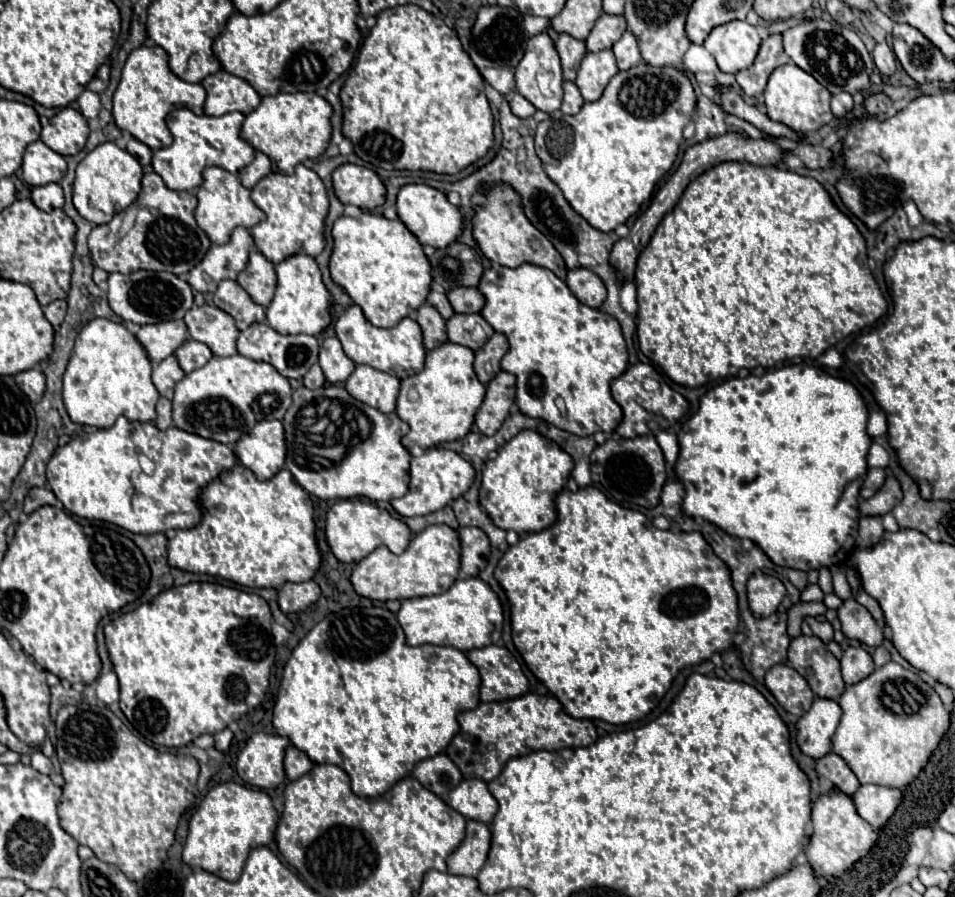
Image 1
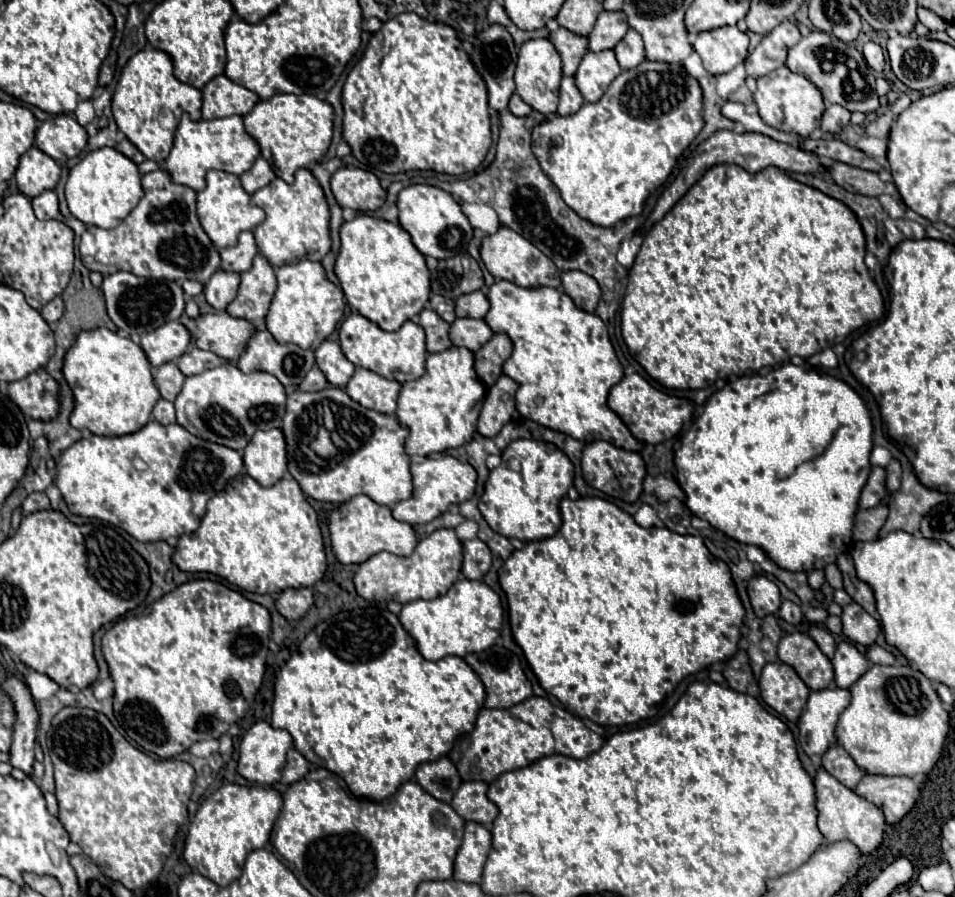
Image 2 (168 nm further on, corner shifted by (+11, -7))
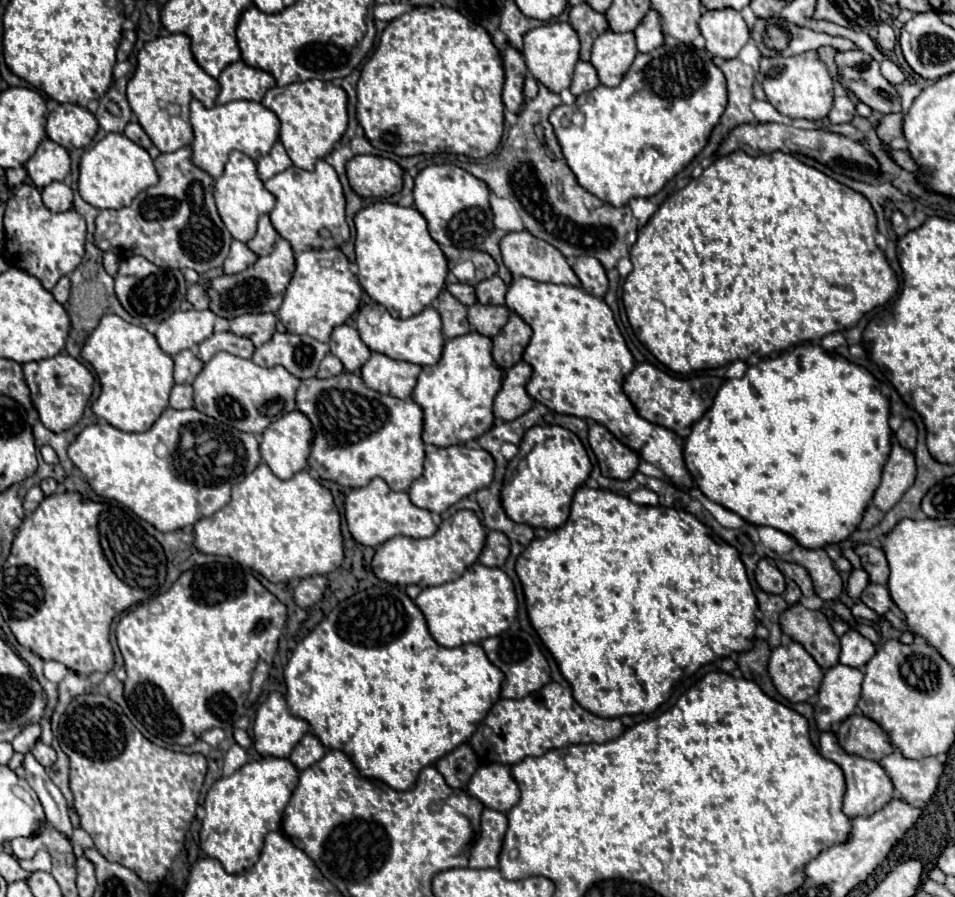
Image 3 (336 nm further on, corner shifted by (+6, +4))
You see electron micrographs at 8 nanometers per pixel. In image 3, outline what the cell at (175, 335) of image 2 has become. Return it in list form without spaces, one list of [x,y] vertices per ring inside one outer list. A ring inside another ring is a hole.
[[[178,310],[168,320],[160,322],[156,330],[156,340],[166,354],[176,356],[178,352],[188,348],[192,350],[200,342],[210,338],[214,332],[214,320],[216,314],[210,310]]]

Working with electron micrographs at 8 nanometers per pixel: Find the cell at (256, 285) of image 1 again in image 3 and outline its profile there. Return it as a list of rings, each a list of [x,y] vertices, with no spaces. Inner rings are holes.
[[[278,238],[272,254],[258,258],[256,264],[248,266],[244,272],[238,274],[220,274],[216,278],[210,280],[208,288],[206,288],[206,296],[210,298],[210,310],[226,320],[238,318],[242,314],[262,314],[262,312],[272,312],[276,314],[284,292],[292,280],[296,268],[296,260],[294,260],[294,250],[290,246],[288,240]]]

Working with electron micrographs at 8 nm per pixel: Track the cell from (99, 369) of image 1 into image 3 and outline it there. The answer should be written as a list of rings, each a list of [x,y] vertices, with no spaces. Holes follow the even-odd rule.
[[[108,314],[100,320],[96,330],[90,334],[88,342],[82,348],[82,358],[88,360],[94,368],[96,374],[102,382],[102,394],[100,398],[92,404],[92,410],[98,418],[104,418],[112,426],[124,432],[146,432],[162,414],[164,408],[168,408],[168,396],[174,386],[174,360],[164,354],[154,338],[146,328],[134,326],[126,320],[122,320],[116,314]]]

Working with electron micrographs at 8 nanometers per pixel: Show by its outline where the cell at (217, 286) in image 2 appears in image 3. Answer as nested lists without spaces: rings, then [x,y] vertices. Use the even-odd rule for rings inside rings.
[[[234,240],[234,242],[232,242],[232,248],[230,248],[230,254],[228,254],[228,258],[224,260],[224,272],[226,272],[226,274],[242,272],[242,270],[246,270],[248,266],[252,266],[256,260],[258,260],[258,256],[248,248],[246,242]]]

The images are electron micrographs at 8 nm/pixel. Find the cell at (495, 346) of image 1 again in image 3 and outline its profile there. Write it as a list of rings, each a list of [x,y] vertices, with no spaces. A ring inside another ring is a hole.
[[[512,314],[508,324],[500,330],[498,336],[494,336],[494,360],[500,368],[508,370],[514,364],[518,364],[522,360],[524,348],[528,346],[532,338],[532,328],[518,316]]]

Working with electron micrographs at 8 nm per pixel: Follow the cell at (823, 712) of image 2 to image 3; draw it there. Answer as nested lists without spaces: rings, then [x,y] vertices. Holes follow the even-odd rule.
[[[836,664],[824,672],[818,702],[814,706],[820,730],[830,730],[834,722],[842,722],[854,712],[860,700],[862,680],[862,670],[844,664]]]

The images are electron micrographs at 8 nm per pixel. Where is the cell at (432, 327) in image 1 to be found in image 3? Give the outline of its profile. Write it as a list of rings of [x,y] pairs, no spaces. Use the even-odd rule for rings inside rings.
[[[446,288],[440,292],[440,296],[436,300],[436,308],[442,316],[446,338],[462,336],[462,334],[468,334],[472,330],[472,326],[468,324],[468,318],[466,318],[468,308],[460,300],[456,300]]]

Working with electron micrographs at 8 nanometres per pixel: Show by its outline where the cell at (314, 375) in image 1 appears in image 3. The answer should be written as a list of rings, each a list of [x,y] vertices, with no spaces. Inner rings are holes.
[[[328,354],[328,356],[322,360],[322,364],[320,364],[320,370],[318,370],[318,378],[332,378],[332,376],[340,374],[342,370],[344,370],[342,362],[340,362],[336,356]]]

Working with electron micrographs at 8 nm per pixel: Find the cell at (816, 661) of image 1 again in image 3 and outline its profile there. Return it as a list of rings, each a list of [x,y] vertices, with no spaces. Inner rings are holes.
[[[794,604],[782,612],[780,626],[784,634],[792,636],[814,656],[822,670],[838,664],[840,640],[820,610],[808,610],[802,604]]]

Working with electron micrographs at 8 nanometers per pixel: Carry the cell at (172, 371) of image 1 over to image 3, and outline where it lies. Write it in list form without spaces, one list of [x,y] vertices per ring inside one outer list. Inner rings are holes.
[[[182,350],[174,356],[174,380],[176,384],[192,384],[194,378],[202,372],[204,362],[192,352]]]

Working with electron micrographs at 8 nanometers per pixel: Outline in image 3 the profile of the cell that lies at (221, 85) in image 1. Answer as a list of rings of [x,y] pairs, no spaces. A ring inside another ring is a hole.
[[[242,60],[224,68],[218,82],[220,82],[220,94],[216,98],[216,104],[228,104],[234,100],[260,102],[268,92],[268,88],[276,86],[272,74],[246,66]]]

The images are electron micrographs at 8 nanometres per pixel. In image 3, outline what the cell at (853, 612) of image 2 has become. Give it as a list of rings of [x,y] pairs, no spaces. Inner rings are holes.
[[[868,584],[868,588],[862,592],[862,602],[878,614],[886,614],[894,606],[888,588],[882,584]]]

